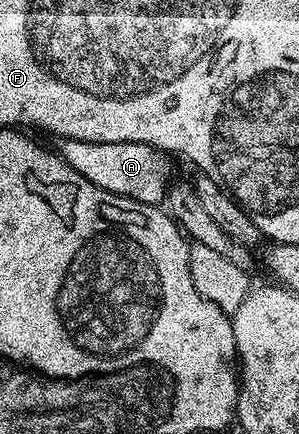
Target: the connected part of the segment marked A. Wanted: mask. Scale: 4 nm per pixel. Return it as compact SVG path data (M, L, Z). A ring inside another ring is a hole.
M63 139L58 146L58 153L66 164L98 188L150 206L157 206L165 200L170 178L166 173L165 158L157 148L138 142L88 142L75 139Z

